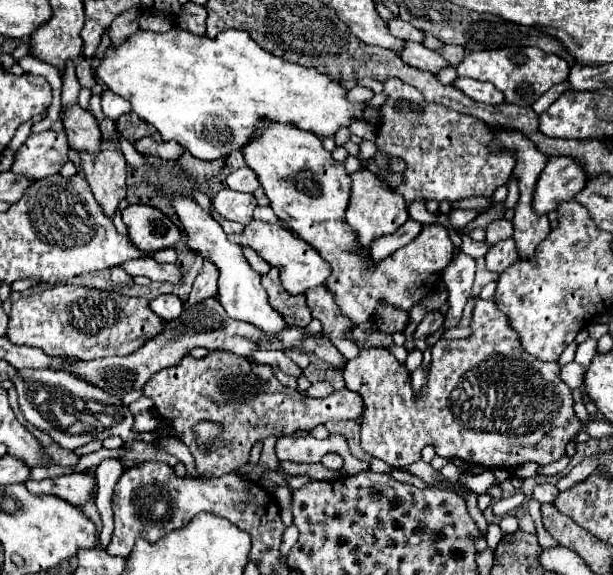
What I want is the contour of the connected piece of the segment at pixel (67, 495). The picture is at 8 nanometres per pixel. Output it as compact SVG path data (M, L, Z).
M61 475L53 479L43 481L27 481L27 491L33 495L57 495L77 507L83 507L85 501L89 501L95 481L87 475Z

